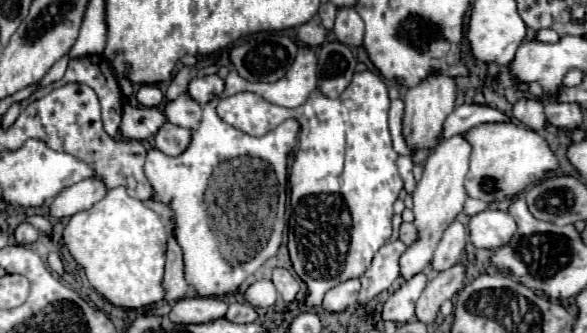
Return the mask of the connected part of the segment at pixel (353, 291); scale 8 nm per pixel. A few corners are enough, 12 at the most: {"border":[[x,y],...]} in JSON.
{"border":[[347,280],[323,298],[323,310],[345,312],[355,306],[361,282]]}

